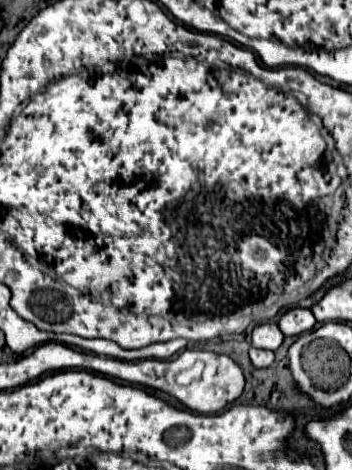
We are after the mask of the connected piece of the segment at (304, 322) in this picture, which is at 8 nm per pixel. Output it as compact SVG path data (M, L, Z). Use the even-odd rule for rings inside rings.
M290 309L288 313L284 313L280 317L278 327L286 337L296 337L304 331L310 331L314 327L314 323L316 323L316 319L310 309Z

